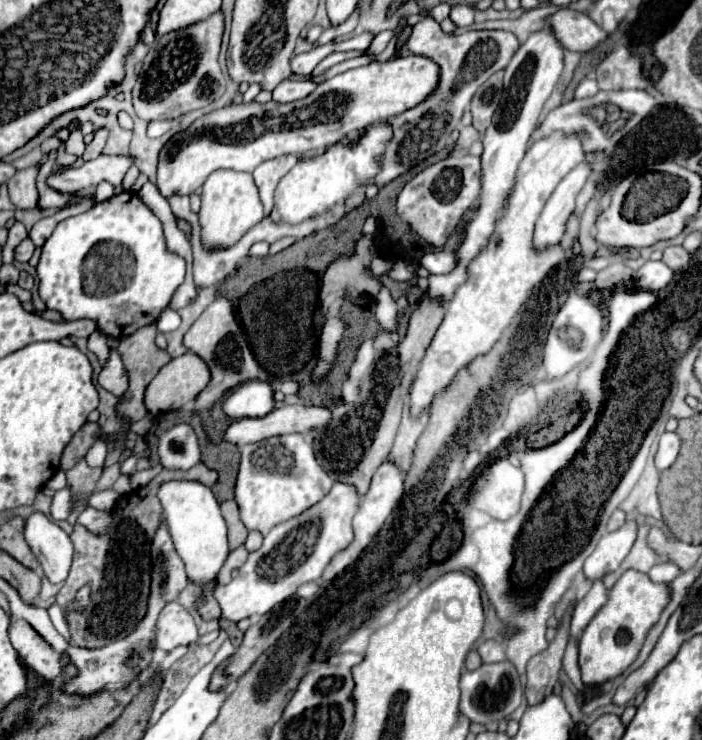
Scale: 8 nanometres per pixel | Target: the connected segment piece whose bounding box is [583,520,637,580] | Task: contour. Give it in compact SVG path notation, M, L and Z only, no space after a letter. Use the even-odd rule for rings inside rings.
M627 520L625 526L621 526L615 532L609 532L601 538L595 552L585 560L583 574L587 580L601 580L603 576L615 572L623 558L629 554L633 542L637 538L637 524L633 520Z

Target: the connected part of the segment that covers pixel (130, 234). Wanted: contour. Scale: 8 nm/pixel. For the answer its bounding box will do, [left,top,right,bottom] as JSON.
[37,192,185,340]

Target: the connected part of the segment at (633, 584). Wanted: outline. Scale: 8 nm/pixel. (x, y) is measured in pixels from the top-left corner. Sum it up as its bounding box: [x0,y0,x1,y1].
[577,570,667,684]

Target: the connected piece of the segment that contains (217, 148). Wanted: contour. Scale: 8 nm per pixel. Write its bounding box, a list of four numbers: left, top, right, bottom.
[157,56,439,198]

